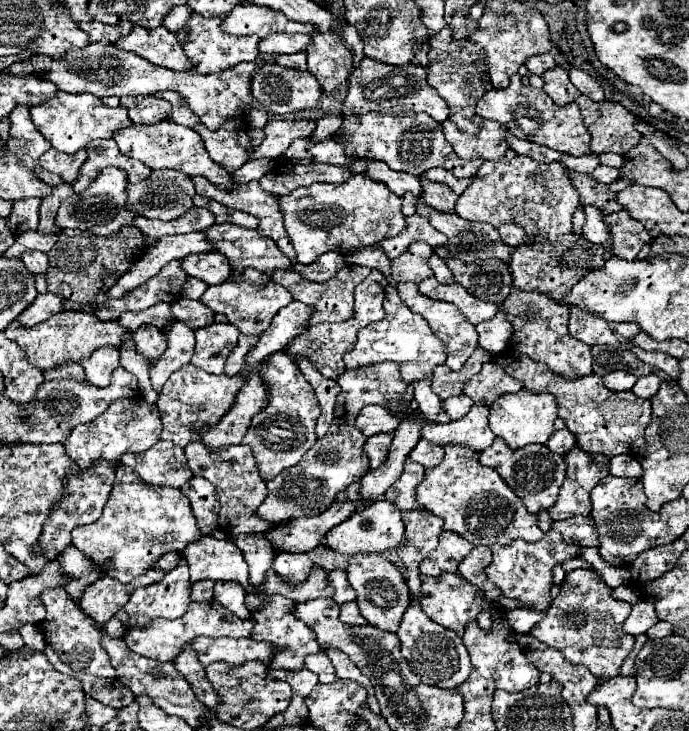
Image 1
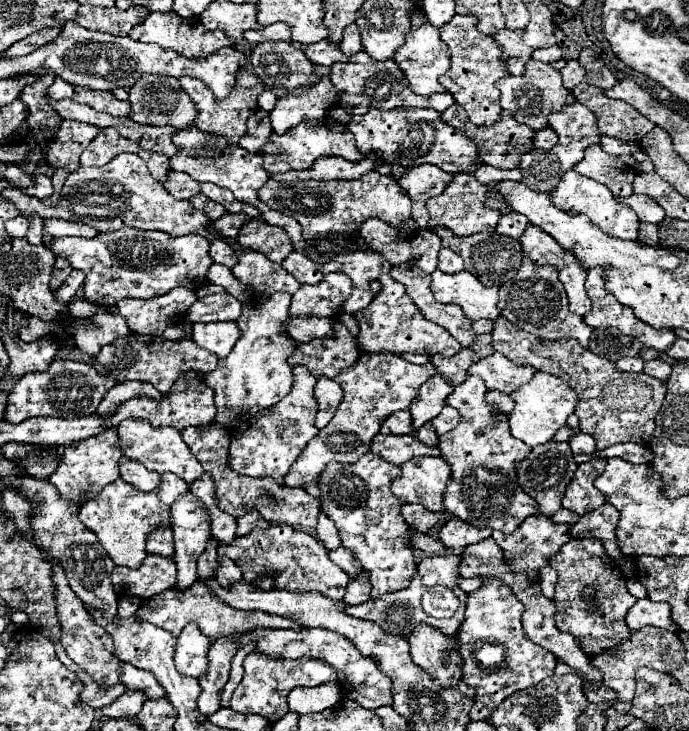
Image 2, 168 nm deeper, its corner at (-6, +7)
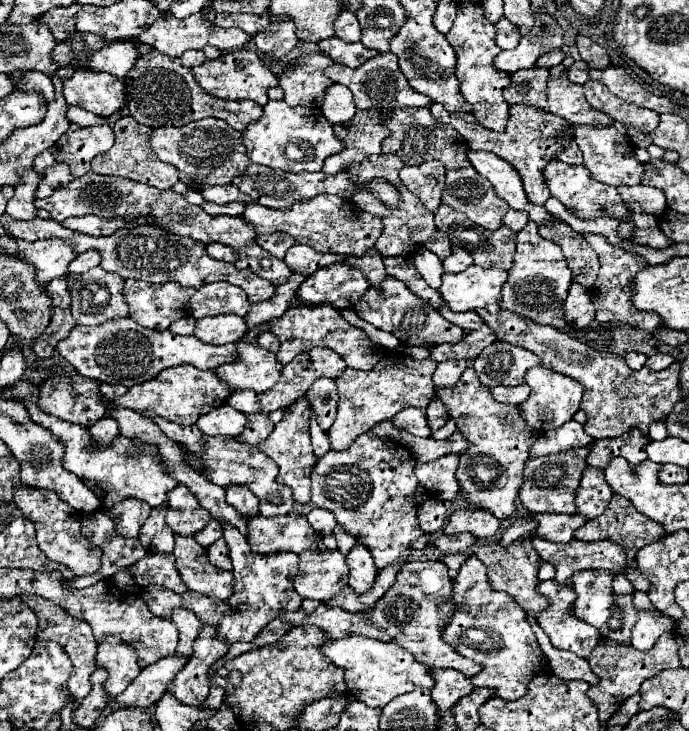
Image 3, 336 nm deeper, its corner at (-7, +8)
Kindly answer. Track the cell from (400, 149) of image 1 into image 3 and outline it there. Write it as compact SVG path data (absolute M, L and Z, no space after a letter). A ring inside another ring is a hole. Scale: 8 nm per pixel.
M402 108L386 112L382 124L390 130L390 136L382 144L382 152L396 154L408 166L418 166L428 160L442 162L446 170L458 170L470 166L468 146L464 144L464 140L460 140L460 134L452 126L436 122L436 118L430 114L430 108Z

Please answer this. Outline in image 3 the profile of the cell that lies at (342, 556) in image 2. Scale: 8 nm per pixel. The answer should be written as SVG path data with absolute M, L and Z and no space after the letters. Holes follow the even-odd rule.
M340 526L334 530L334 536L338 540L338 552L344 554L344 556L348 556L348 552L354 548L356 540L352 540L352 536L346 536L346 532Z

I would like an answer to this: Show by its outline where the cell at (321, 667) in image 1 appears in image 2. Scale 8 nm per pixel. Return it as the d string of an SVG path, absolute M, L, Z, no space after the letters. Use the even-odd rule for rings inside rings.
M257 629L253 633L243 633L241 645L247 645L249 641L257 639L257 649L271 655L271 657L287 657L287 659L299 659L299 657L313 657L329 663L339 673L339 685L343 689L343 695L351 701L357 701L365 709L377 709L383 705L393 703L393 681L379 669L379 663L355 649L355 645L343 637L341 633L327 631L327 629Z

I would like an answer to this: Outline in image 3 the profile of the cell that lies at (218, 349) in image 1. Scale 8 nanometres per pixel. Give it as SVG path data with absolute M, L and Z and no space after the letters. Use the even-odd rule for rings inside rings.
M220 314L216 318L204 318L196 320L194 336L200 338L206 344L230 344L238 342L246 332L246 324L242 316L236 314Z

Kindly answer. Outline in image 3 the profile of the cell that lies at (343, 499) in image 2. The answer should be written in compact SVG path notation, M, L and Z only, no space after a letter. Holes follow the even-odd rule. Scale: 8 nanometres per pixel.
M368 432L366 436L360 436L360 440L352 444L352 448L344 452L328 452L326 456L322 456L312 470L312 476L310 476L312 504L334 512L336 522L372 552L376 568L386 568L398 560L408 562L408 556L412 552L412 540L424 534L422 528L416 524L418 480L416 476L412 476L414 464L416 462L412 454L402 444L394 440L380 440Z

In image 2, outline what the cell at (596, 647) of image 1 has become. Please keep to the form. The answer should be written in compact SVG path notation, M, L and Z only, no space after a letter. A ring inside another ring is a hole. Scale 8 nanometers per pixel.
M571 539L555 557L551 557L549 565L557 571L559 581L555 585L553 603L557 607L555 621L559 631L571 633L581 641L581 649L593 657L605 649L615 647L619 641L625 641L631 635L625 615L635 605L635 597L627 591L627 577L621 573L619 565L607 555L603 541L599 539ZM593 585L595 601L585 601L581 597L581 589Z

